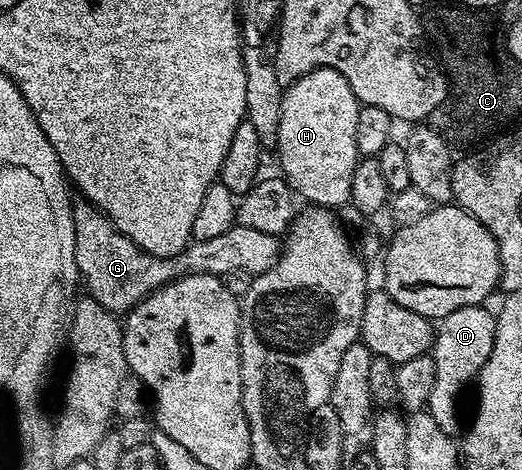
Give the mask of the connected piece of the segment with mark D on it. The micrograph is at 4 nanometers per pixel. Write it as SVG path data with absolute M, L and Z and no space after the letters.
M474 304L461 310L453 310L438 321L433 357L436 364L436 378L429 394L425 408L431 413L434 421L441 426L445 434L452 438L464 431L463 399L467 396L467 387L476 383L479 371L485 366L495 341L496 313L487 306Z

